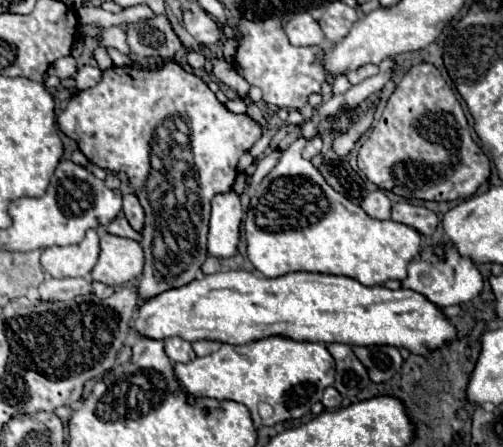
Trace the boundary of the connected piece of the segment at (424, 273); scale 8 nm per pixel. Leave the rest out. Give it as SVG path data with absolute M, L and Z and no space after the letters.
M429 244L427 248L423 248L417 262L409 264L409 270L407 270L409 278L401 282L401 288L409 288L413 292L423 294L429 302L433 302L439 308L453 306L453 304L465 304L471 298L475 298L483 288L483 278L479 270L475 268L473 260L461 258L457 250L445 250L445 258L433 258L433 246L437 244Z

